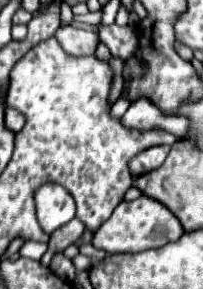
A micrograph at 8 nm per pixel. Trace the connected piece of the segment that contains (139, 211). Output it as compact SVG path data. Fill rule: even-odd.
M142 195L134 201L122 201L114 209L112 217L94 233L92 245L110 255L112 253L136 253L136 251L140 253L146 249L164 247L166 243L178 241L182 235L184 235L184 229L180 221L174 217L174 213L168 211L168 207L164 207L160 201Z

